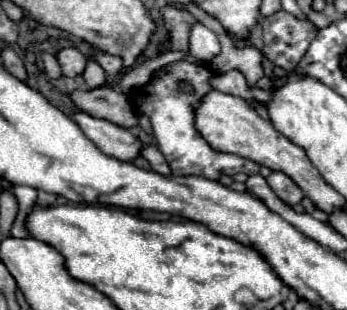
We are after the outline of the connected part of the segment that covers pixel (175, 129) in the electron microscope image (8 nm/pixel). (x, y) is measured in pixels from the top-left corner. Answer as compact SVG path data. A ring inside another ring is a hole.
M177 62L177 64L167 66L167 74L163 78L153 78L143 88L131 92L131 100L137 108L137 112L149 116L151 126L153 126L153 136L157 140L161 154L165 156L165 160L171 168L171 174L175 174L175 176L195 174L195 176L203 176L209 180L219 180L225 174L235 176L239 172L245 172L249 176L257 174L259 164L255 164L253 160L235 156L235 154L215 152L193 126L195 102L199 102L199 98L211 90L209 76L211 76L211 70L207 70L205 66L197 66L197 64L189 64L189 62ZM181 84L189 84L193 90L185 92L181 88Z

